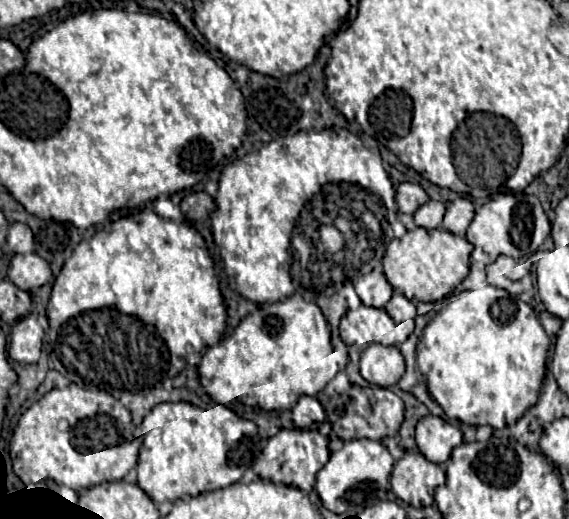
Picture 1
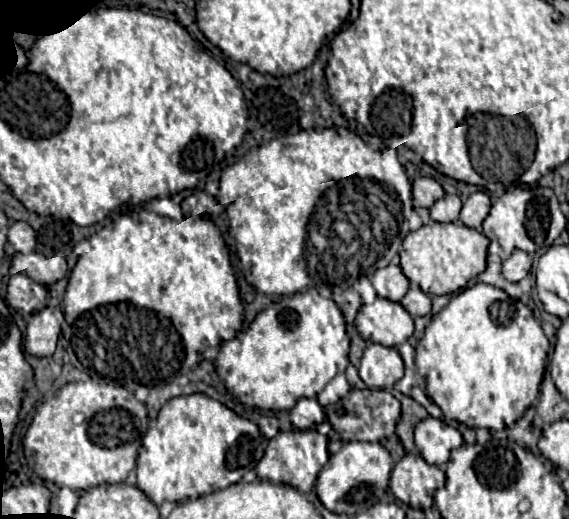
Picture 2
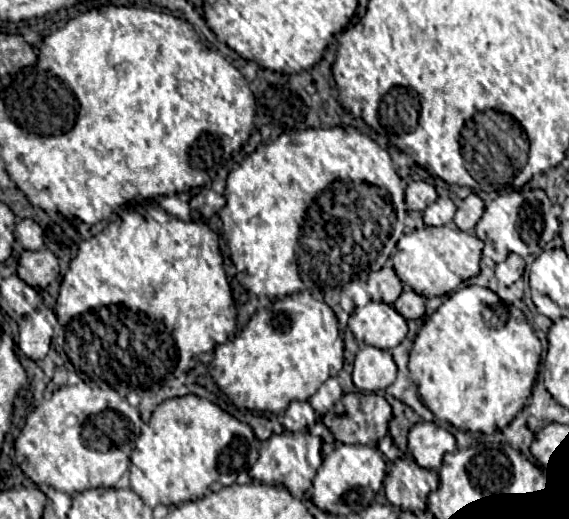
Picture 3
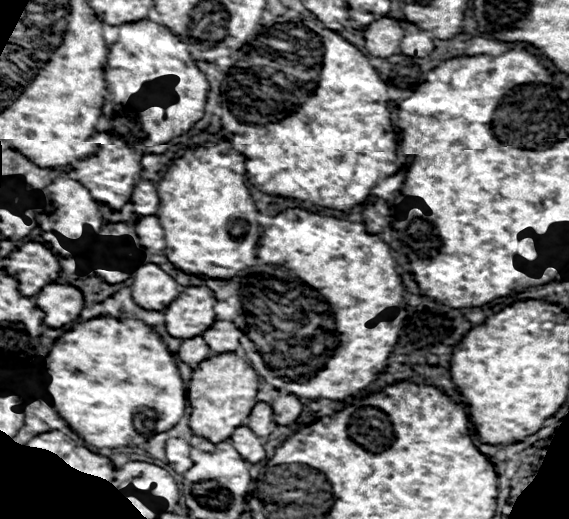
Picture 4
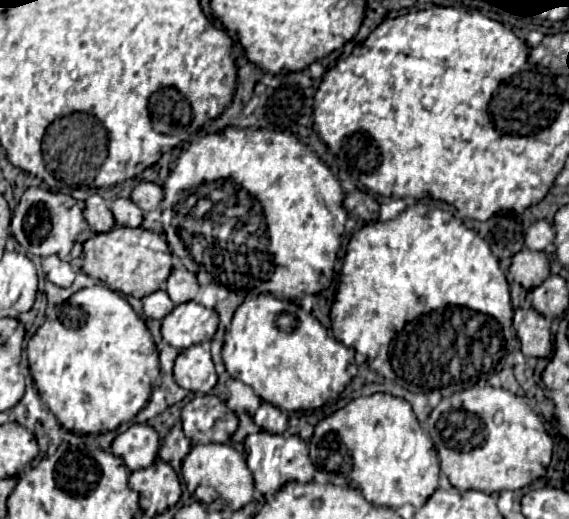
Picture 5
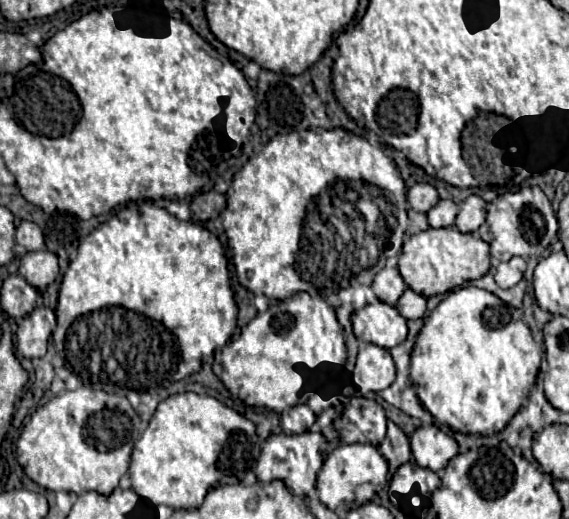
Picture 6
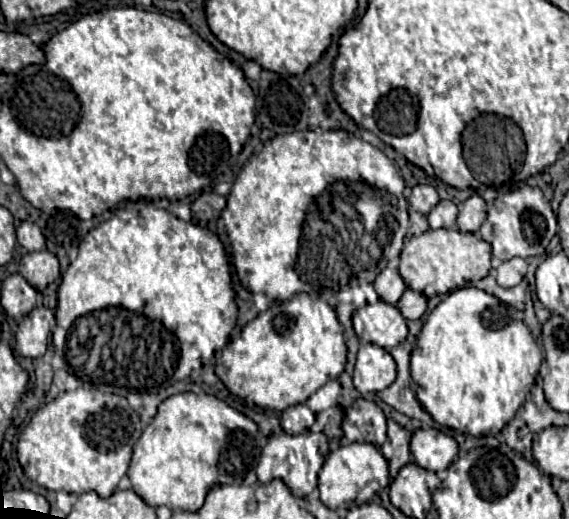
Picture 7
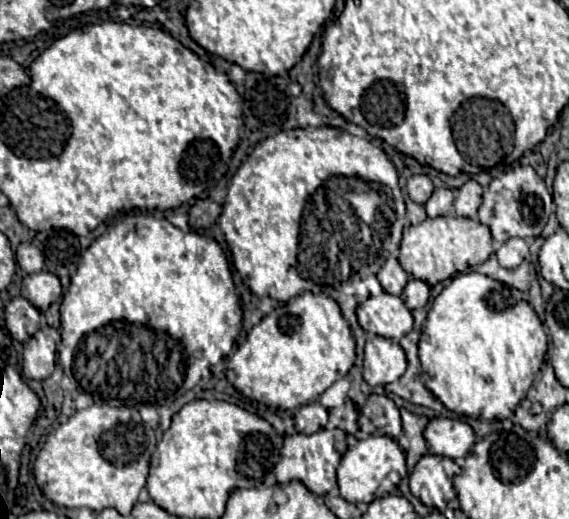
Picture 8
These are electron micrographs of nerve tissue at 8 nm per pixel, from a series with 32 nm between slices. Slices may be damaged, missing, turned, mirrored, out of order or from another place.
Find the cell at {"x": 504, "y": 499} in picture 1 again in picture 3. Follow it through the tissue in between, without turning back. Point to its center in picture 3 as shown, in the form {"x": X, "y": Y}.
{"x": 480, "y": 486}

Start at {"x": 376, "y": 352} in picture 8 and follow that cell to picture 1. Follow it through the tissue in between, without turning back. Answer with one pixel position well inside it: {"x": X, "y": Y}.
{"x": 380, "y": 365}

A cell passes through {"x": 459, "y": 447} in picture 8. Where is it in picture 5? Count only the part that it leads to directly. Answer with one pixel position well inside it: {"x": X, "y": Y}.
{"x": 137, "y": 445}

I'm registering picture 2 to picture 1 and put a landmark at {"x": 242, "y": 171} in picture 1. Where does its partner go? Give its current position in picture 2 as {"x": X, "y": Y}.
{"x": 243, "y": 170}

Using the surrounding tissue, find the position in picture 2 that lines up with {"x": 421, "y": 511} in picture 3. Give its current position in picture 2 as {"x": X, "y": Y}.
{"x": 428, "y": 508}

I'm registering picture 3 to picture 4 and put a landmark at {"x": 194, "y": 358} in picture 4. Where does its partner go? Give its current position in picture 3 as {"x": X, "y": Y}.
{"x": 417, "y": 301}

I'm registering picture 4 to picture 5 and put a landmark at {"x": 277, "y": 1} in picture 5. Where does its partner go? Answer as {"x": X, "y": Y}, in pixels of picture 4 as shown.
{"x": 518, "y": 384}

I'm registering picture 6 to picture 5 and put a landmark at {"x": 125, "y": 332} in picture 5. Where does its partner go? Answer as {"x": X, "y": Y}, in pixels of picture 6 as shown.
{"x": 443, "y": 332}

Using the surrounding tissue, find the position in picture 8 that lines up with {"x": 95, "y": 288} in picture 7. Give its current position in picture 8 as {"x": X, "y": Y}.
{"x": 98, "y": 304}

